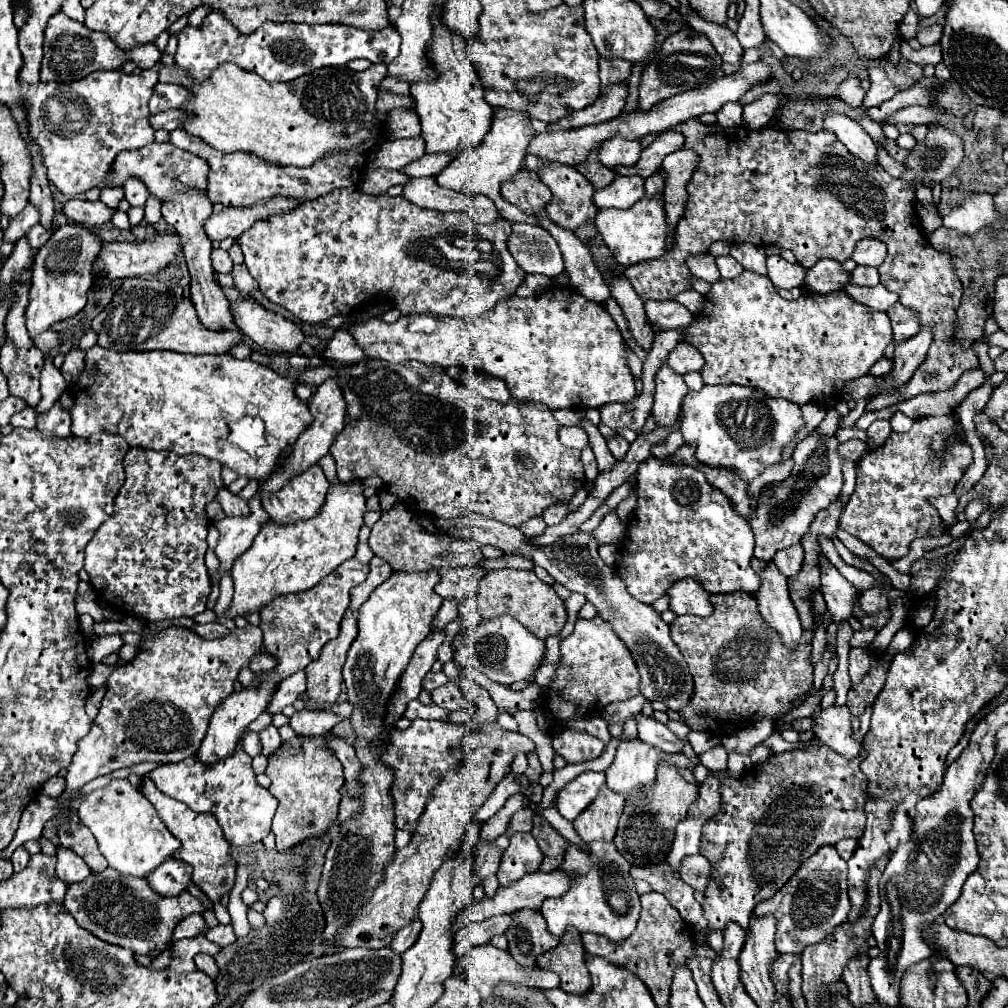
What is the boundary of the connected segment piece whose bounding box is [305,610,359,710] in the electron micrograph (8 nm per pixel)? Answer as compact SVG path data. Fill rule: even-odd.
M347 610L341 622L339 636L323 646L321 656L305 668L307 672L307 702L309 710L319 710L325 702L337 702L341 692L341 668L349 646L357 638L359 610Z

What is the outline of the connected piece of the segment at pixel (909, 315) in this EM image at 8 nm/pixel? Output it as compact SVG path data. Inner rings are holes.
M901 302L891 306L891 310L887 314L893 324L895 342L911 338L915 332L919 332L919 314L915 314L913 310L907 310L907 306L901 306Z

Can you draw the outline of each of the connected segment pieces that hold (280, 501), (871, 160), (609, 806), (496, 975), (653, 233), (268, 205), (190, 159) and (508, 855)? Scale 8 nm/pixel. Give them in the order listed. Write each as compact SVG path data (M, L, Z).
M315 464L311 470L295 476L295 480L289 482L281 492L265 496L263 506L277 524L311 520L321 510L327 490L329 482L319 464Z
M831 112L823 118L823 128L827 132L833 132L847 148L851 154L855 154L857 158L865 160L867 164L875 164L877 162L877 148L875 142L871 140L871 136L851 118L847 118L845 114L837 114Z
M603 786L595 802L591 802L591 806L583 810L579 818L573 820L573 826L581 840L585 844L591 844L595 840L611 842L617 830L617 822L623 814L623 806L625 806L623 794L615 794L607 786Z
M483 944L479 948L473 948L469 954L465 954L459 960L459 972L461 972L463 978L467 978L479 990L479 994L481 994L481 998L485 1002L491 1002L493 1000L493 994L495 994L495 990L497 990L497 986L501 982L523 986L523 988L537 988L537 990L547 990L547 988L557 988L559 986L559 978L555 976L555 972L541 970L537 966L523 968L523 966L519 966L511 958L511 954L507 950L499 950L493 944Z
M641 198L627 210L615 210L615 208L603 208L599 210L595 218L595 226L605 242L605 246L611 250L613 258L623 266L633 266L637 262L661 258L665 254L665 236L667 236L667 224L665 224L665 212L663 202L655 198Z
M273 198L271 202L259 202L253 208L241 210L241 208L225 208L219 214L211 214L211 218L205 222L205 232L211 240L221 242L223 238L239 238L247 228L253 226L255 220L269 218L271 214L281 214L287 210L293 210L299 206L299 202L291 198Z
M153 142L139 150L119 152L115 162L111 164L111 174L107 174L107 186L121 186L121 182L125 182L127 178L139 178L147 186L149 194L153 194L161 202L167 202L175 194L185 192L185 190L205 192L207 190L207 174L209 174L209 166L203 158L197 158L195 154L179 150L169 142L167 144Z
M513 832L509 836L509 846L501 856L497 870L499 886L509 886L511 882L523 878L529 872L539 870L543 854L529 832Z

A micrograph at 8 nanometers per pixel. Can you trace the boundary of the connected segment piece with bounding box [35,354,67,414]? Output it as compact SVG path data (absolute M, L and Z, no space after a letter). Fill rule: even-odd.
M53 354L45 356L45 366L41 370L41 402L35 408L37 414L49 410L59 400L59 396L65 392L65 388L67 388L61 372L53 366L51 360L53 360Z

